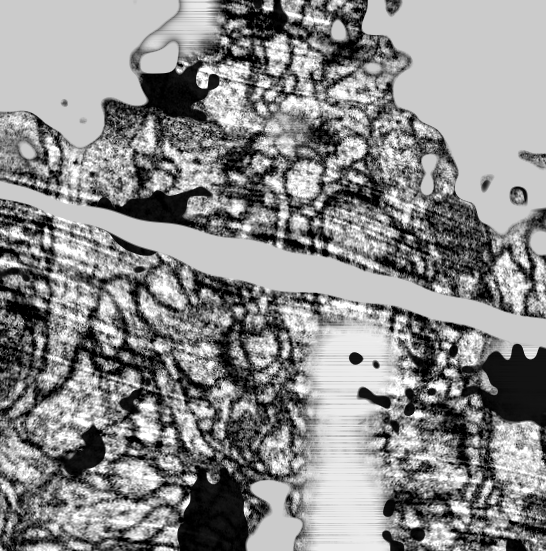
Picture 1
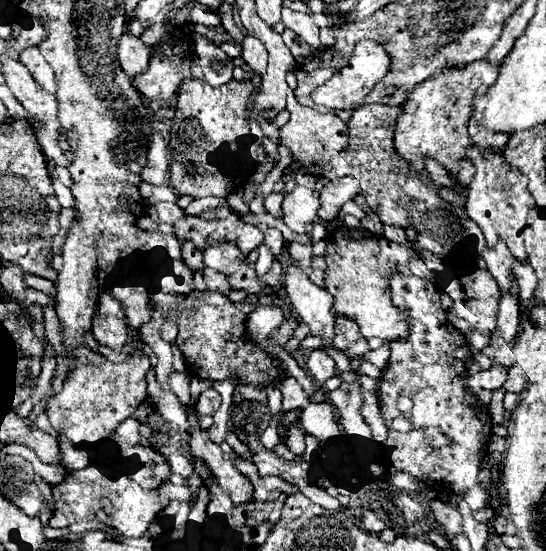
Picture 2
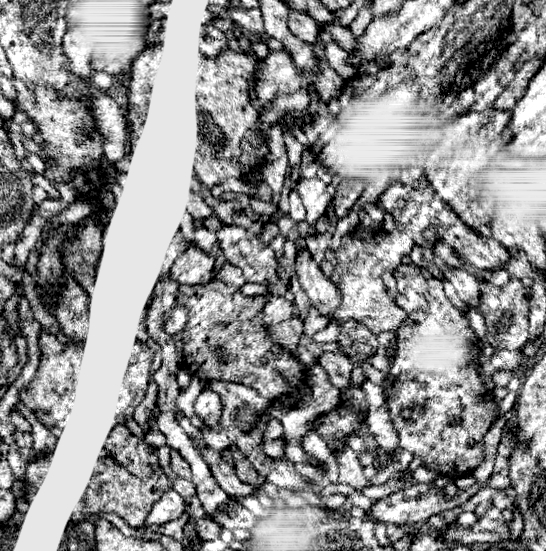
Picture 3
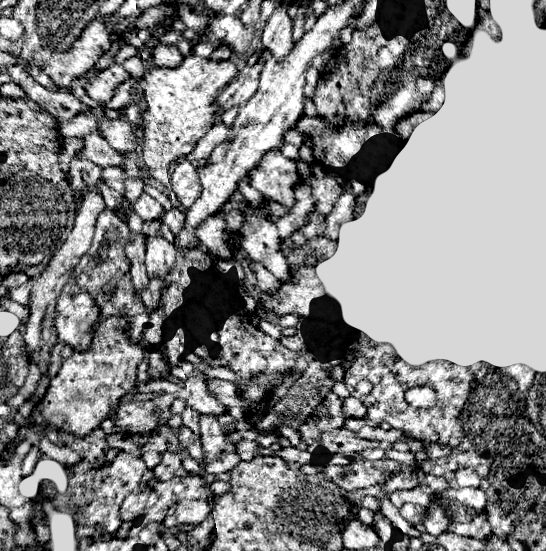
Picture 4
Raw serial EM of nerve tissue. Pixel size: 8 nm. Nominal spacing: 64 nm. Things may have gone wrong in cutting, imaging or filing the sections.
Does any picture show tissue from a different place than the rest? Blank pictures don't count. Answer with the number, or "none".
none

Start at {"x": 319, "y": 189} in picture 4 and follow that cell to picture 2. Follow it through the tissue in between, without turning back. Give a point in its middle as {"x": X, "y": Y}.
{"x": 339, "y": 192}

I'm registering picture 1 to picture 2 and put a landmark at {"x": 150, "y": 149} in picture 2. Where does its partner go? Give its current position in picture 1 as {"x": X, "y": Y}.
{"x": 142, "y": 117}

